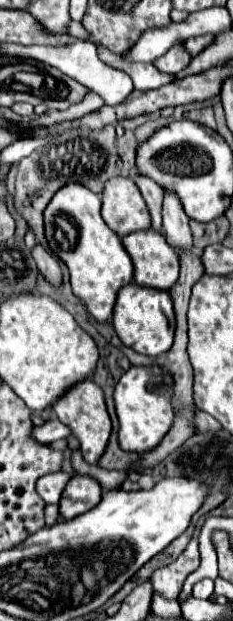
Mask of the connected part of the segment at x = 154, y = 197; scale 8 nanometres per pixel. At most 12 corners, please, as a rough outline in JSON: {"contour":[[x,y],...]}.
{"contour":[[146,176],[134,182],[148,206],[152,228],[162,228],[164,190]]}

